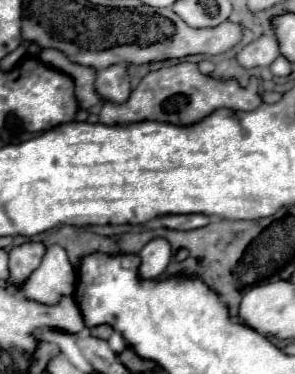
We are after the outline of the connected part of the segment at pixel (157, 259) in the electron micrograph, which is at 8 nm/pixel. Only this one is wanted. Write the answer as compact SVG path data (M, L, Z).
M156 238L140 250L138 258L140 258L138 268L140 280L158 280L170 262L170 246L162 238Z

